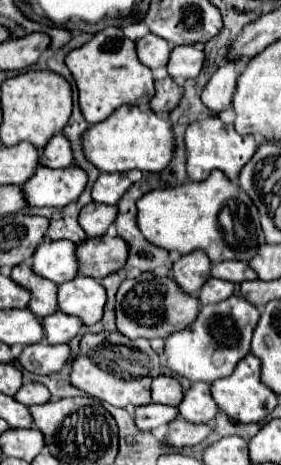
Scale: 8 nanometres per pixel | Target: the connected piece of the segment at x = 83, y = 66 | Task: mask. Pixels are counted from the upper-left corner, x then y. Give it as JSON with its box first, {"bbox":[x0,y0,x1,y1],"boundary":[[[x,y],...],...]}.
{"bbox":[65,27,155,125],"boundary":[[[105,27],[95,33],[89,43],[71,51],[65,63],[79,89],[81,113],[91,125],[105,121],[121,105],[147,107],[155,95],[151,69],[139,61],[135,41],[127,39],[119,27]]]}

